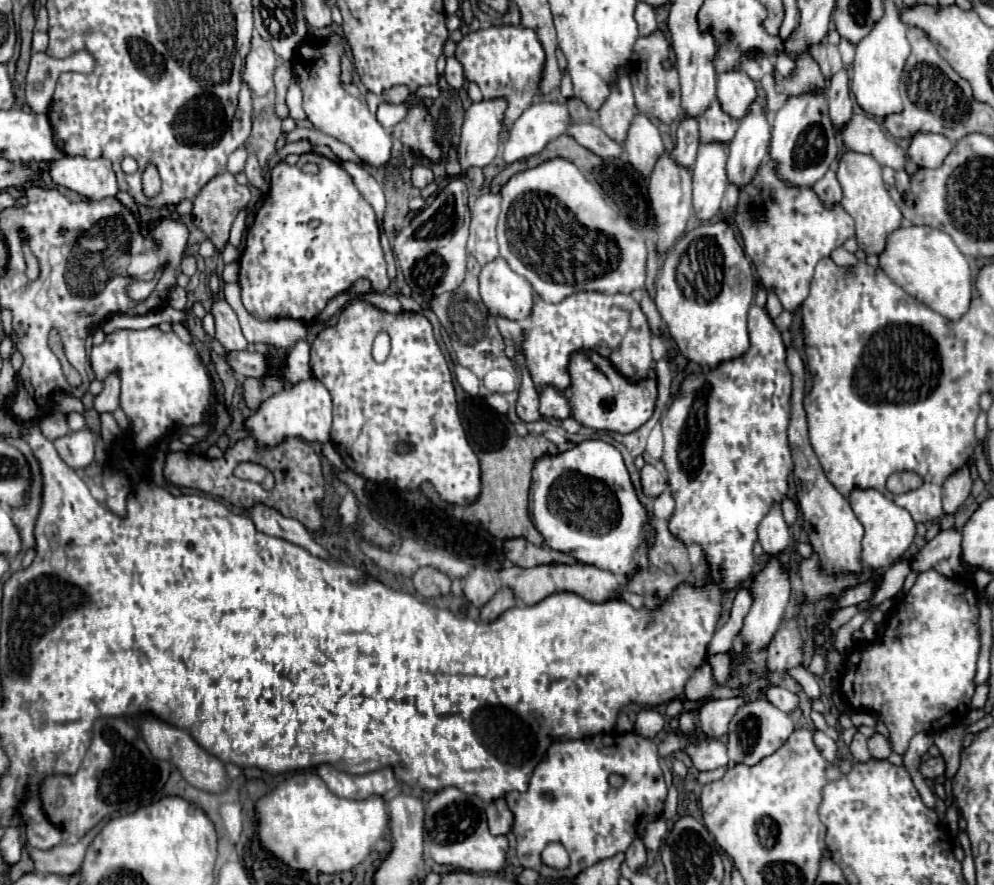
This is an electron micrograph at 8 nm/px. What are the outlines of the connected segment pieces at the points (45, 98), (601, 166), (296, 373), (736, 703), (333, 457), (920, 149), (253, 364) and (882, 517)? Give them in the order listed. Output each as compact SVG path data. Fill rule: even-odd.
M34 53L26 73L26 103L34 113L46 113L58 75L68 71L68 65L60 59L52 59L46 53Z
M566 133L564 135L560 135L560 137L556 137L554 141L550 141L538 155L532 155L530 159L524 159L524 161L518 161L518 163L512 163L512 165L506 165L492 181L490 181L490 185L488 185L488 191L490 193L496 193L512 175L516 175L516 173L520 173L520 171L526 171L526 169L530 169L530 167L536 167L536 165L540 165L540 163L544 163L544 161L548 161L548 159L554 159L554 157L562 157L562 159L568 159L568 161L572 161L586 177L588 177L588 181L592 181L592 183L598 183L602 189L604 189L604 193L614 201L614 203L618 203L618 207L620 207L620 211L626 215L626 217L630 217L632 219L632 223L636 223L636 225L640 225L640 227L654 227L654 219L652 219L652 213L650 213L650 203L648 203L648 191L646 191L646 179L638 173L638 171L634 171L622 157L618 157L618 159L600 159L600 157L596 157L594 153L590 153L588 149L584 149L584 147L580 147L572 137L568 137Z
M300 339L288 353L286 353L286 367L284 367L284 381L294 385L298 381L310 379L310 341Z
M732 697L732 699L712 699L708 701L702 711L700 711L700 729L712 737L722 737L728 731L728 723L734 717L736 709L742 705L744 701L740 697Z
M324 443L322 445L322 455L334 465L334 467L338 467L340 471L346 471L346 465L344 465L344 461L342 461L342 457L338 455L338 451L330 445L330 443Z
M918 133L910 141L910 145L906 149L906 157L920 167L936 169L942 165L944 157L952 151L952 147L954 147L954 143L948 141L944 135Z
M230 351L226 353L226 363L234 373L244 377L262 377L266 373L268 357L262 351Z
M852 489L850 493L850 503L852 509L858 517L858 521L864 527L864 539L862 539L862 565L874 571L886 571L894 561L898 561L904 551L908 551L908 547L914 541L916 535L916 523L912 521L910 513L898 505L894 505L888 497L884 497L880 491L876 489Z

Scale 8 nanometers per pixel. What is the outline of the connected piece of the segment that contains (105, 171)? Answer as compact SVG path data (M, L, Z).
M62 157L60 161L50 161L50 177L56 185L68 187L88 201L100 201L104 197L114 197L116 175L108 159L86 159L86 157Z

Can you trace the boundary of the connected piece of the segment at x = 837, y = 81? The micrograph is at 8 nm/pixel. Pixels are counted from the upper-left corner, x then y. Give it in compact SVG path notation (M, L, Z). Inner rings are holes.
M840 69L830 77L830 85L826 89L828 97L828 109L830 109L830 119L836 129L848 123L852 117L852 101L850 101L850 89L848 89L848 73L846 69Z

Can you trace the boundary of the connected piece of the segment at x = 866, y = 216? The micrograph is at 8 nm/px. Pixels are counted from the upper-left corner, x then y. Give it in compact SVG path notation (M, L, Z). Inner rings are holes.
M846 151L838 163L836 177L842 187L842 201L840 205L846 209L846 213L856 221L856 239L858 247L866 253L880 255L886 245L886 235L900 227L902 213L898 205L892 201L884 181L882 181L882 167L874 157L868 157L864 153L852 153Z

